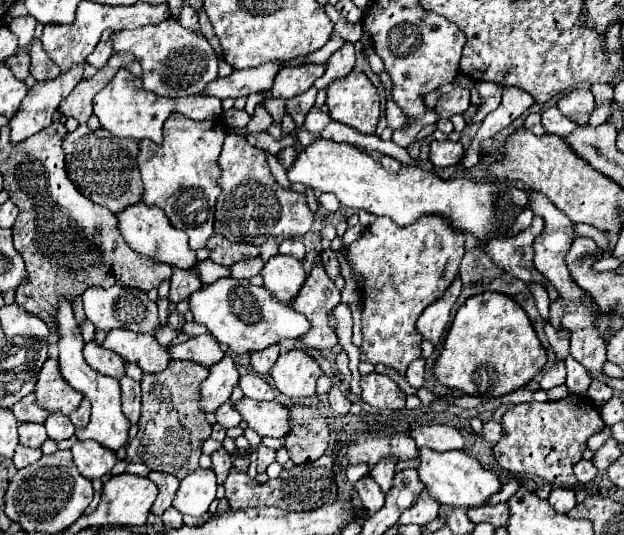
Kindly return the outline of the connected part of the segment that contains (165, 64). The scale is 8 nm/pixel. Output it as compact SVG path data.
M176 19L162 21L160 25L146 25L132 31L120 31L112 35L114 51L128 51L136 55L136 59L144 67L144 89L158 93L162 97L186 97L186 95L200 95L208 83L218 79L218 59L212 45L196 31L184 29Z

